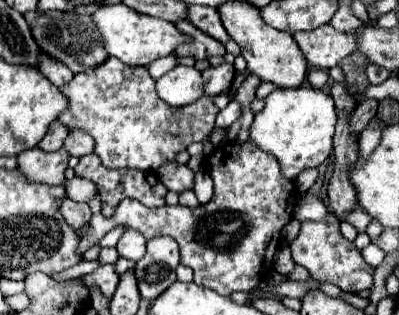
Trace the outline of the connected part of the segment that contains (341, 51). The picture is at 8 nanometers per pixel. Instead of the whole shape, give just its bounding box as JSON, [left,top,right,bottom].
[292,25,356,69]

